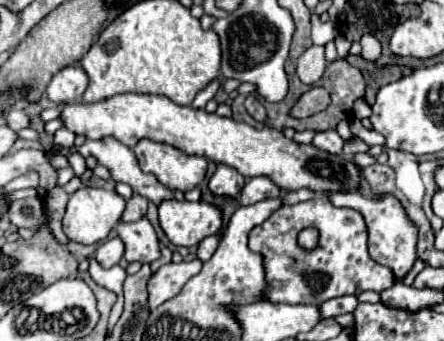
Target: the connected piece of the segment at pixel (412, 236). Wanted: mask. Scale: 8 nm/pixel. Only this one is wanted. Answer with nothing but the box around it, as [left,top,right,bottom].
[331,193,417,279]

